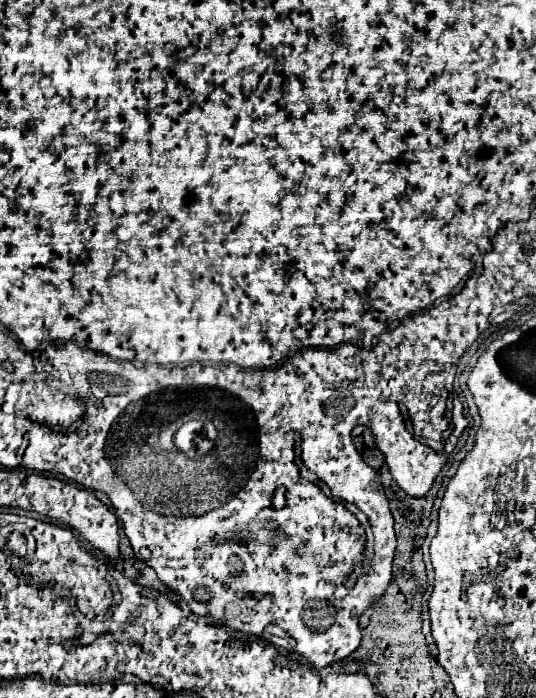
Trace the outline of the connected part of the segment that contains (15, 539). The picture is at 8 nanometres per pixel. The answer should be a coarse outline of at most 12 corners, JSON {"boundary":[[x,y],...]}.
{"boundary":[[12,533],[8,537],[10,553],[26,555],[24,535]]}

